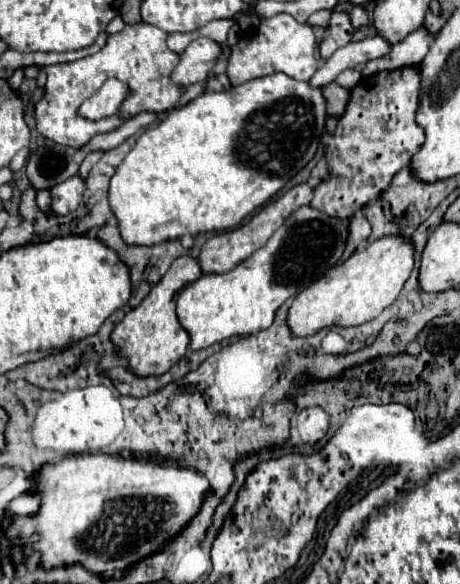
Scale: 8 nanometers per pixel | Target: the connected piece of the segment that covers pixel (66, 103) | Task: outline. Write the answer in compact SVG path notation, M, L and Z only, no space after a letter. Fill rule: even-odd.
M138 22L132 26L128 24L122 32L110 34L106 40L106 46L100 52L86 56L82 60L76 60L76 62L54 64L54 66L44 68L44 72L48 74L48 82L44 87L44 98L36 104L36 130L44 138L48 138L56 144L80 148L92 136L118 128L124 120L136 116L138 112L144 112L144 110L168 112L168 110L176 108L182 88L170 80L170 74L172 74L174 66L178 64L180 56L174 54L172 50L168 50L166 36L168 36L166 32L162 32L160 28L150 26L146 22ZM108 78L118 78L118 80L126 82L132 90L130 96L124 100L120 114L104 118L100 122L82 118L78 114L78 106L86 98L90 98L94 92L98 92L98 88Z

